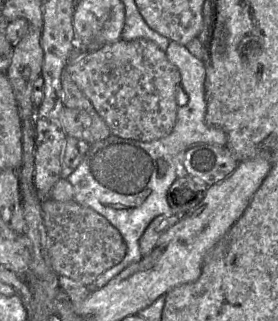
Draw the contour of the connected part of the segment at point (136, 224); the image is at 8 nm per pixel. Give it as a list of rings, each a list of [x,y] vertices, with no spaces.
[[[170,41],[165,54],[179,71],[181,85],[177,119],[171,133],[154,141],[125,139],[111,134],[104,140],[92,143],[82,161],[67,177],[74,188],[74,200],[106,218],[120,232],[127,248],[123,260],[102,273],[91,289],[101,289],[124,268],[141,260],[143,255],[139,241],[149,223],[159,215],[174,214],[167,200],[167,192],[178,176],[183,174],[181,159],[186,149],[198,143],[227,144],[226,133],[205,120],[206,69],[203,61],[174,41]]]

